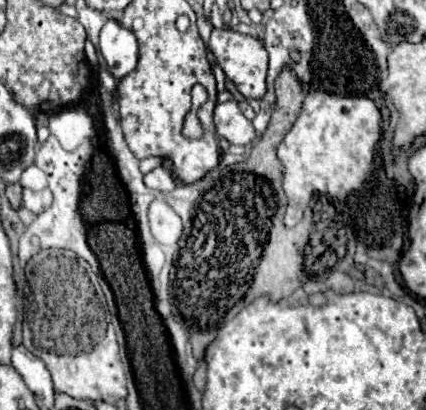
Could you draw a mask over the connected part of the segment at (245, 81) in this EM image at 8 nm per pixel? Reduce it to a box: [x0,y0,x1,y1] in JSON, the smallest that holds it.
[208,27,268,99]

